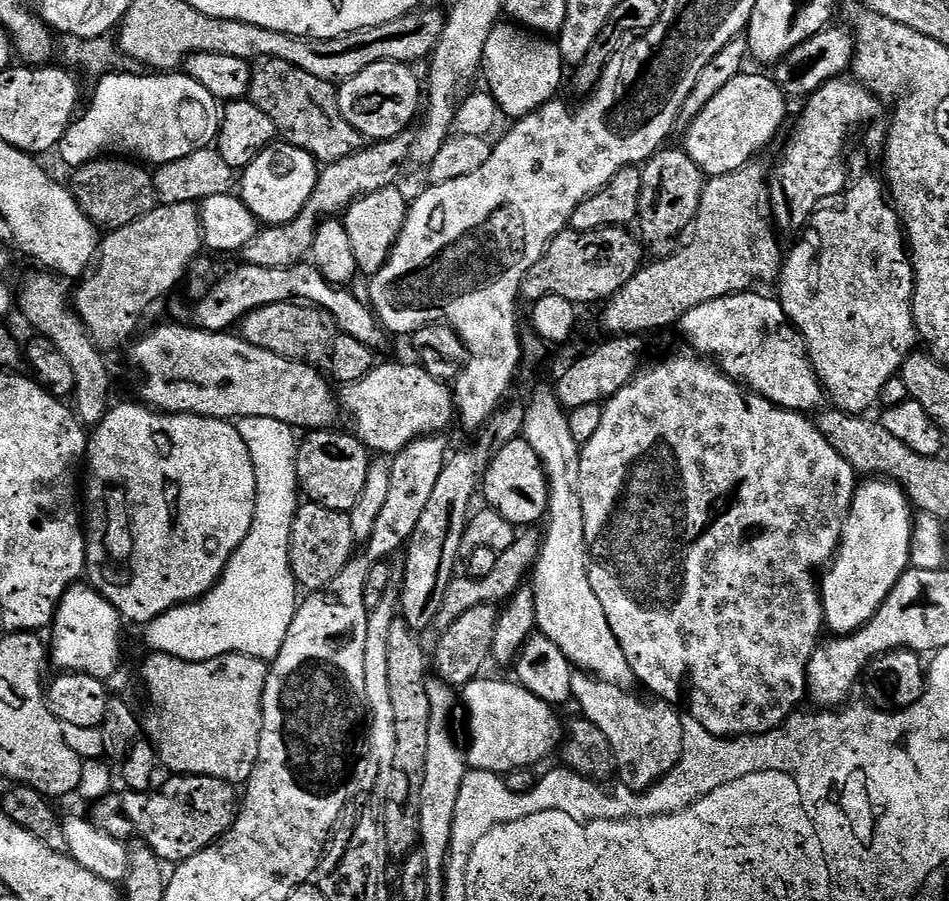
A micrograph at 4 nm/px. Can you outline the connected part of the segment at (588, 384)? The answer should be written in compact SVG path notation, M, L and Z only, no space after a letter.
M639 335L608 338L605 344L598 345L581 360L574 361L554 385L554 393L561 407L571 410L590 403L603 405L611 396L618 394L618 390L626 387L642 367L640 355L644 352L644 344L640 340L643 339Z

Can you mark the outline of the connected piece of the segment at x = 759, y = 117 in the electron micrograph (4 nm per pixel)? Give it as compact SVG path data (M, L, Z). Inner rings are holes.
M745 70L730 78L730 82L702 106L701 113L691 117L689 124L692 125L684 136L682 150L708 178L744 168L779 134L788 114L788 104L789 97L772 81L771 75L755 76L751 70Z

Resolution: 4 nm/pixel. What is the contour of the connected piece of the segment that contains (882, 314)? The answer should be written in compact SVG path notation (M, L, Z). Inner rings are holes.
M864 176L861 180L853 179L835 202L817 208L812 213L811 221L803 236L805 242L808 243L809 264L804 264L804 256L800 252L794 253L789 260L787 257L783 261L779 275L779 284L781 283L780 293L778 293L779 302L784 307L784 313L800 334L803 347L806 349L808 363L815 370L820 383L824 385L827 399L832 400L831 403L841 412L867 413L869 411L867 408L879 401L882 386L886 386L886 382L890 382L890 378L899 373L901 362L918 344L918 325L912 313L912 295L916 289L916 275L912 273L912 262L909 249L906 247L906 233L900 222L900 213L896 211L886 191L885 181L880 178L875 180L872 176Z

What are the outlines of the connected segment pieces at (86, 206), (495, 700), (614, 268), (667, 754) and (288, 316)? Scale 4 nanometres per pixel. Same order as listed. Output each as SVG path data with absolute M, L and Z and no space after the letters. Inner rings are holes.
M128 158L92 160L71 173L70 191L88 221L95 224L97 229L111 230L130 226L130 222L154 210L158 203L152 181L153 173L147 170L147 167Z
M484 679L471 680L462 688L462 704L468 707L466 764L469 769L499 774L531 769L561 747L562 724L560 728L559 718L552 713L555 712L553 705L511 679Z
M621 226L599 228L593 232L565 230L558 233L520 283L521 297L535 302L543 296L557 296L577 306L606 302L619 288L626 286L630 278L634 278L646 260L641 241L628 231L627 227Z
M577 671L572 678L572 700L580 707L579 715L594 722L594 726L606 734L615 775L620 775L619 783L641 793L679 761L683 750L683 722L675 707L651 699L639 700L632 694L587 672Z
M293 302L262 306L249 312L238 324L238 334L246 342L258 346L262 350L270 350L270 354L278 354L282 358L292 360L295 364L320 366L329 359L332 341L338 335L338 329L332 322L332 316L311 304Z

